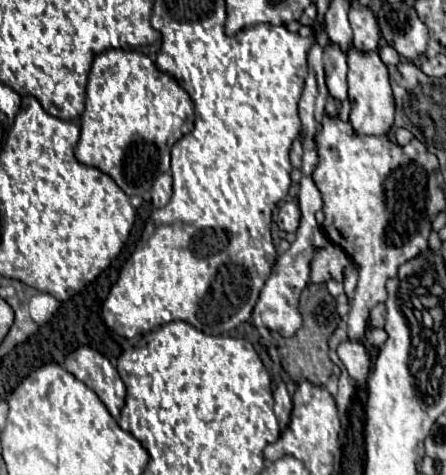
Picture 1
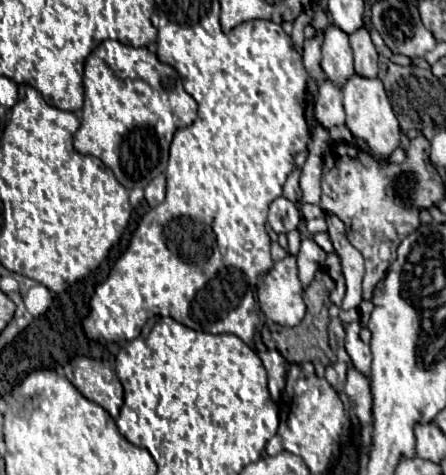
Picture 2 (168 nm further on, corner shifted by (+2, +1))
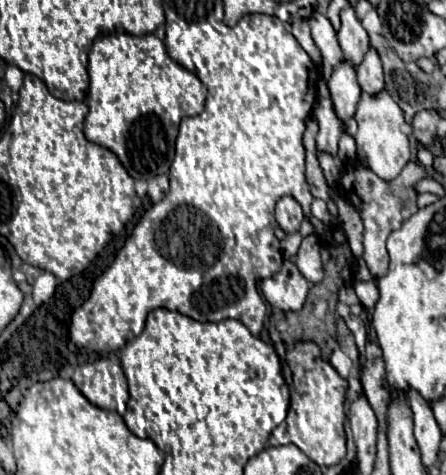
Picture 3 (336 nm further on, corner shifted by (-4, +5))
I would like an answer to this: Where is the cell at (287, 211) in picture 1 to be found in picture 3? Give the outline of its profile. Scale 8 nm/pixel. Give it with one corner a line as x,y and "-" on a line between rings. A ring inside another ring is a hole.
283,196
277,202
275,218
279,222
279,227
283,228
285,232
295,232
295,230
299,230
301,222
303,222
303,210
293,196

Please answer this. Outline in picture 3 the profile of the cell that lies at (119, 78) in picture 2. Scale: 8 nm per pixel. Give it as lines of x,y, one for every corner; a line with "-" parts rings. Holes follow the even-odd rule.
105,34
95,38
93,48
89,52
89,114
85,118
85,138
93,144
99,144
107,150
111,150
123,168
135,178
135,180
151,180
159,174
167,174
171,160
175,156
175,138
183,118
197,116
205,108
205,96
207,90
201,84
201,80
173,62
167,56
167,50
163,42
155,34
147,36
131,36
131,34

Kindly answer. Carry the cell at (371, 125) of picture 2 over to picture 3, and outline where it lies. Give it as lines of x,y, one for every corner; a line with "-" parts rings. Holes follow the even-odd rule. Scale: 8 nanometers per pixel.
381,90
373,96
363,92
357,104
355,120
359,124
355,142
357,142
357,154
361,162
365,162
365,166
371,168
383,180
393,180
395,176
399,176
403,166
409,162
409,138
403,132
405,116
399,104
389,96
387,90

